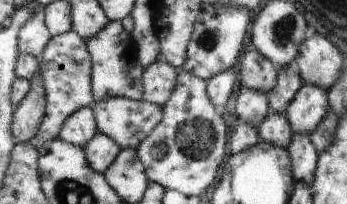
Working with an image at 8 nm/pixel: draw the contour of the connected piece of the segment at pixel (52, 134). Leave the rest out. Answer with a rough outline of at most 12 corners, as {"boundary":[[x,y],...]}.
{"boundary":[[75,30],[42,58],[47,115],[31,143],[45,151],[68,119],[96,108],[93,56]]}

